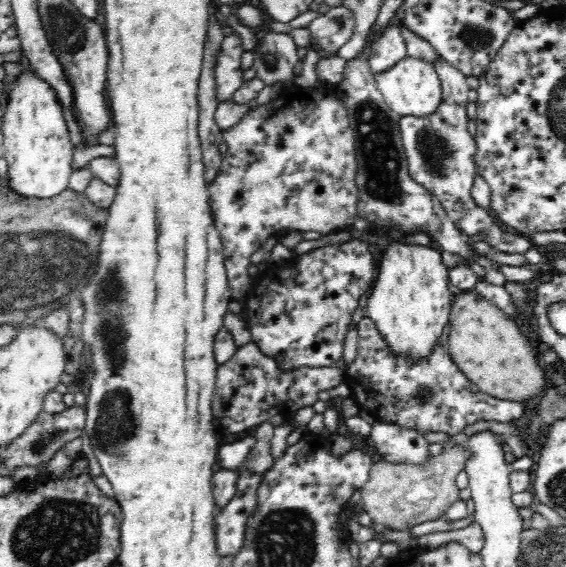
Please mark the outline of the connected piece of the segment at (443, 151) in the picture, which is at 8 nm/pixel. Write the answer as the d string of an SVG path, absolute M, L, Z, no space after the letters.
M443 59L434 64L437 74L440 76L442 84L441 102L436 109L429 113L429 116L402 116L399 119L399 128L408 163L410 175L416 179L419 184L425 185L427 191L433 193L433 196L439 197L439 202L447 215L455 222L457 229L464 237L475 236L476 234L485 234L487 243L493 247L492 252L505 252L505 254L519 254L534 246L528 236L522 234L509 234L501 230L501 226L495 220L496 216L489 208L481 207L473 197L474 178L478 174L476 171L476 140L467 128L469 128L469 118L467 117L467 104L469 96L467 92L471 89L466 82L465 73L457 70L455 67L446 63Z

